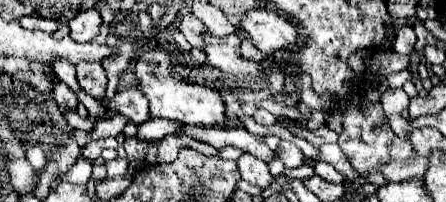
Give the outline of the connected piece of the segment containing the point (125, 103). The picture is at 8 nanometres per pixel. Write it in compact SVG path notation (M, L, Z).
M128 88L122 92L116 92L116 96L112 98L110 110L118 110L120 114L128 116L134 124L140 122L148 122L148 98L144 98L144 94L140 94L138 88Z

